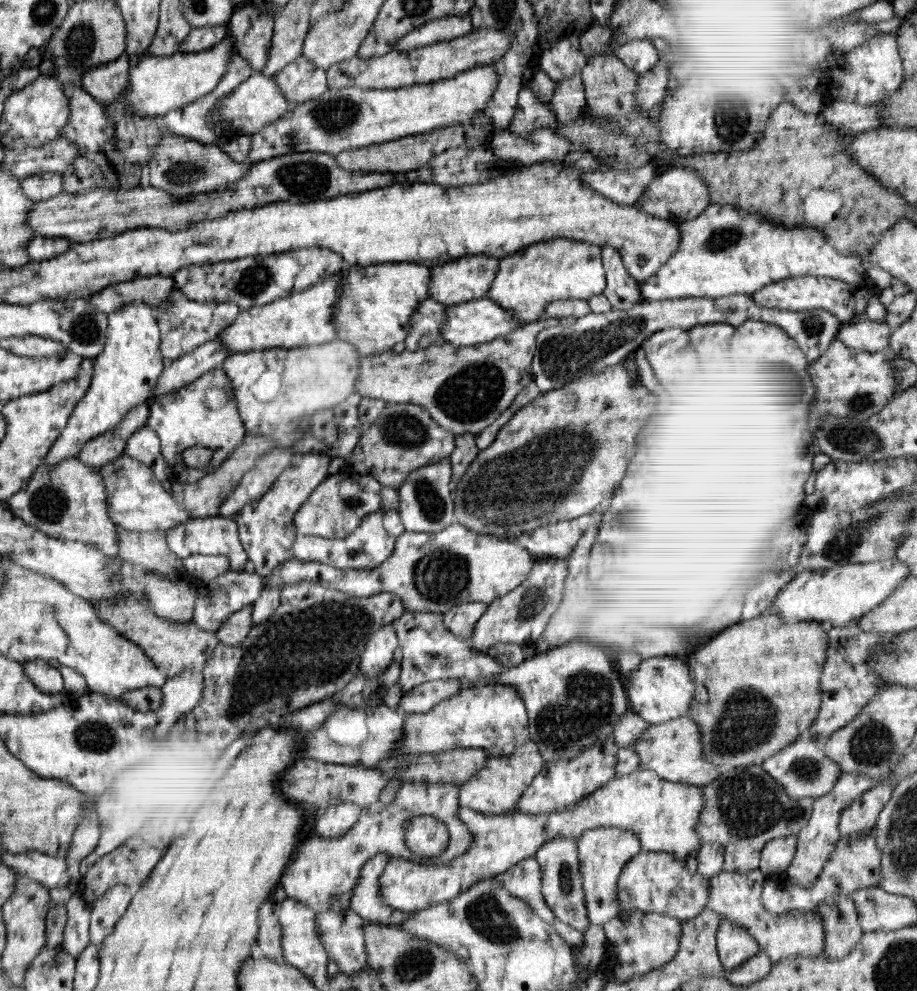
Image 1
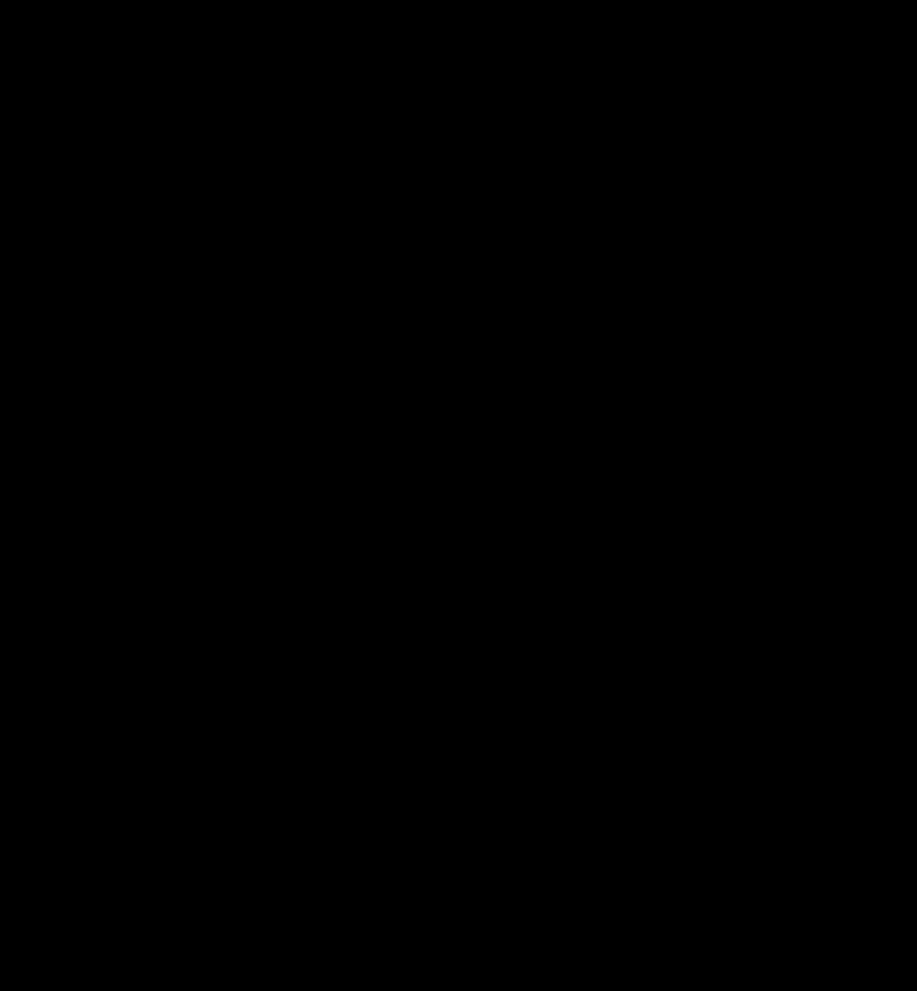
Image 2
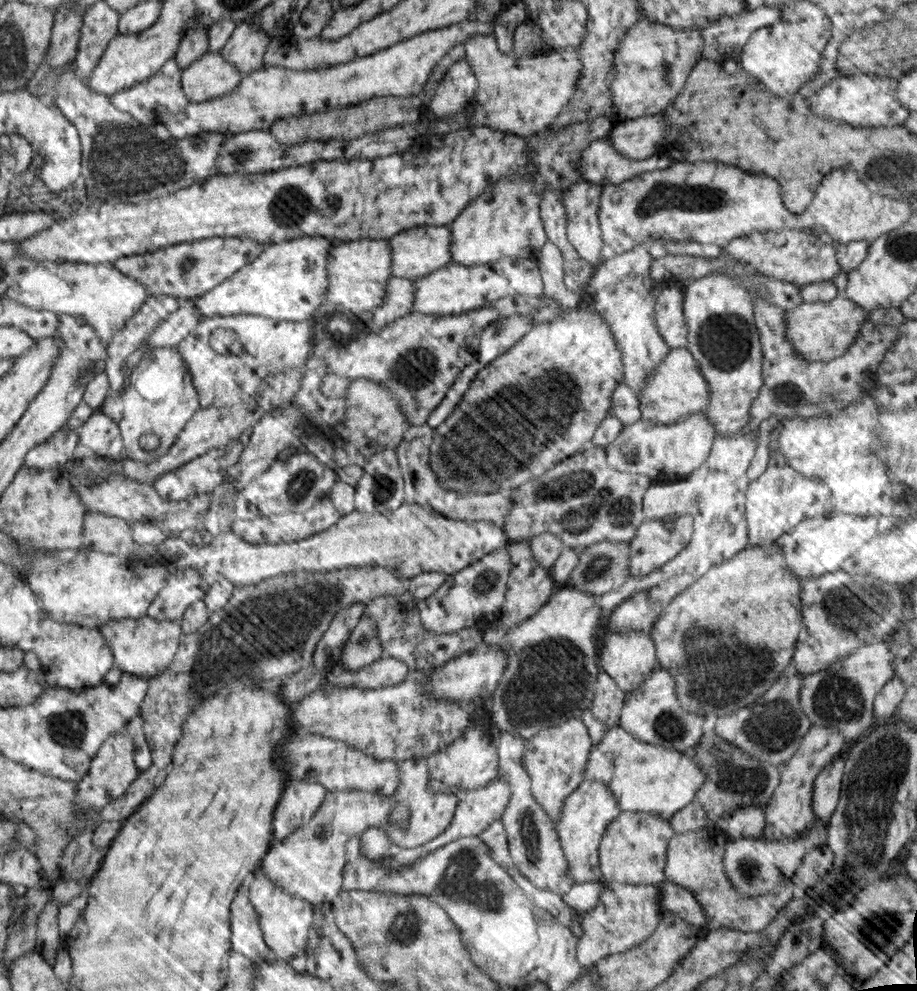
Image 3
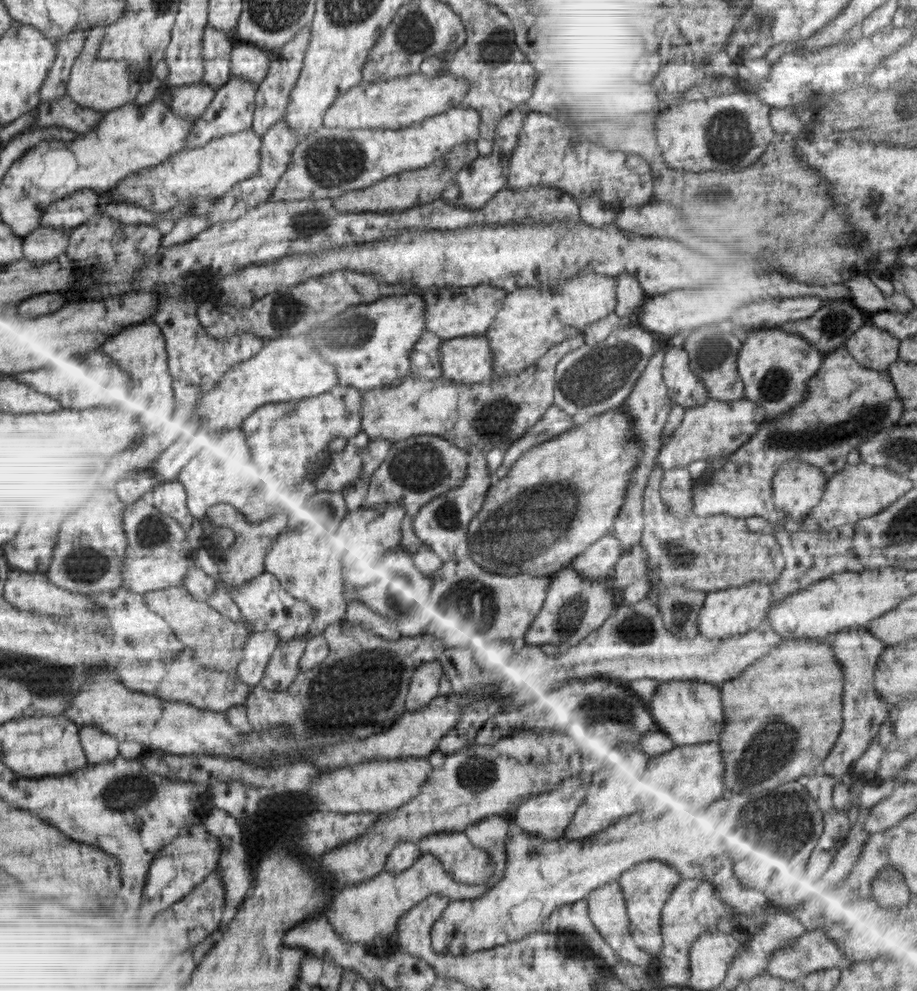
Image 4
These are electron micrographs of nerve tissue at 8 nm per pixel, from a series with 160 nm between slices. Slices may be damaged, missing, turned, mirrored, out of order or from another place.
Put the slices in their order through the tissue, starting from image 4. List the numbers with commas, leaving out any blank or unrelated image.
4, 1, 3

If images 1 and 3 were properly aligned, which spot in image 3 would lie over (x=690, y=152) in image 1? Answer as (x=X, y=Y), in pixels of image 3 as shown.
(x=627, y=116)

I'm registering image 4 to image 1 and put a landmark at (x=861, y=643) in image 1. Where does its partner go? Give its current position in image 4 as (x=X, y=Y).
(x=893, y=650)

